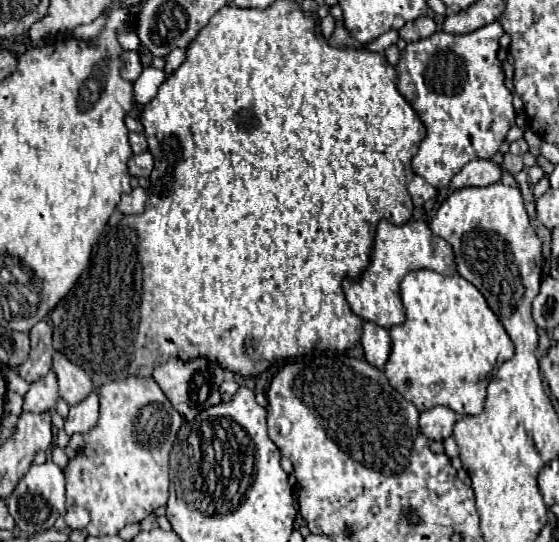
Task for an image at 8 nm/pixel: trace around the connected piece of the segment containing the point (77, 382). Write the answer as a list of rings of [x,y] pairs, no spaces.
[[[61,352],[53,354],[53,370],[59,380],[59,396],[65,398],[69,404],[81,402],[93,390],[91,376],[85,372],[85,368],[73,364]]]

